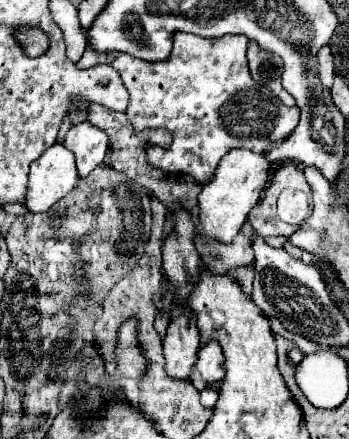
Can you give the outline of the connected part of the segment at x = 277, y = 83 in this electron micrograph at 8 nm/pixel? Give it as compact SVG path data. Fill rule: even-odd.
M255 40L249 42L249 70L251 76L265 88L271 88L277 98L286 106L296 104L293 97L283 88L281 84L281 72L283 72L283 60L275 54L269 54L255 44Z

